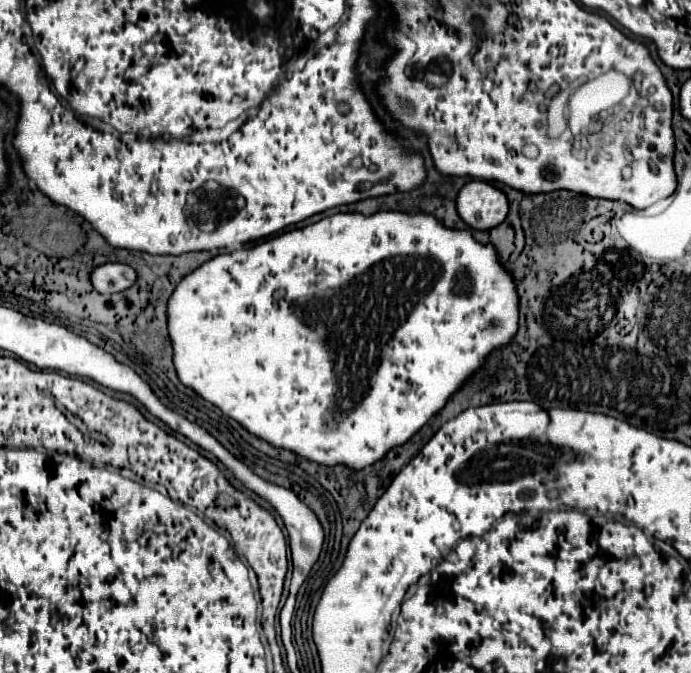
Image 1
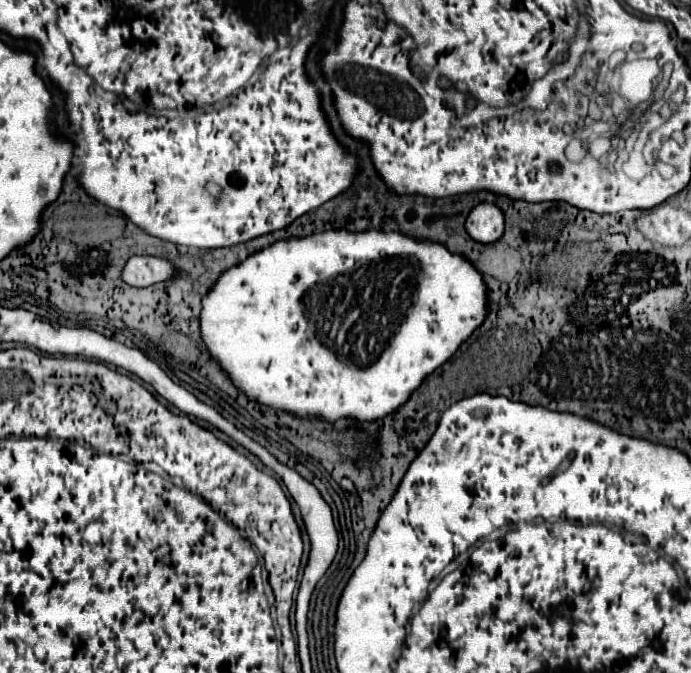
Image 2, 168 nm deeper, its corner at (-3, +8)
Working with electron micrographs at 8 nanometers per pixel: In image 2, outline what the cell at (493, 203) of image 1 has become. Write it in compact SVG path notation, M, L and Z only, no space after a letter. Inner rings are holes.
M483 201L471 209L465 221L467 233L481 243L493 243L503 235L503 211L489 201Z

